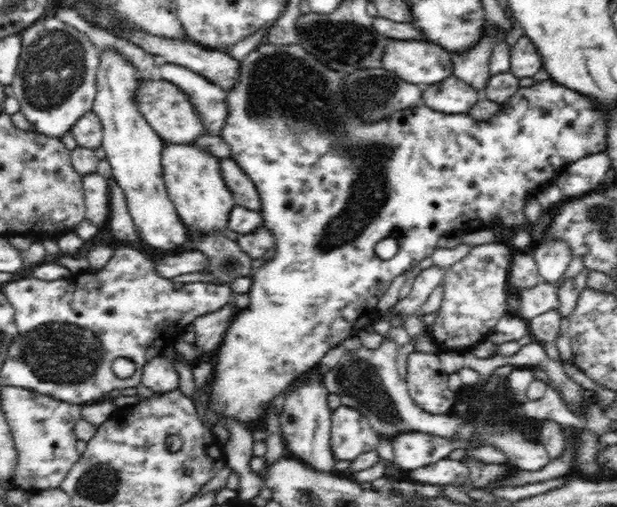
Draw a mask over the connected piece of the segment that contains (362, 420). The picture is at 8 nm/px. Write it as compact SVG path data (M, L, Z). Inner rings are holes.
M341 405L332 411L331 447L336 461L355 461L361 454L375 450L380 434L371 428L367 417L354 408Z

